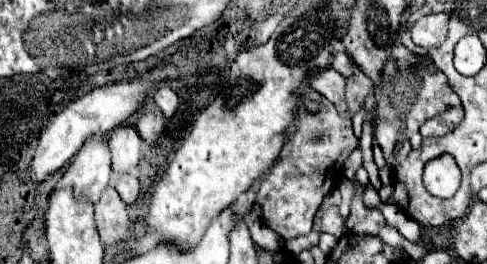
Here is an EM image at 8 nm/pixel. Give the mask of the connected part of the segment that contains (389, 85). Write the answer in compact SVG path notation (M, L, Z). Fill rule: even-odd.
M400 40L394 42L390 56L382 68L378 90L380 92L376 96L378 116L374 126L374 138L380 144L390 168L396 168L410 152L410 138L404 134L420 130L420 126L428 118L444 112L448 106L460 104L460 98L448 86L444 72L432 64L432 58L410 52L408 48L404 48ZM428 94L434 94L434 96L428 96Z

